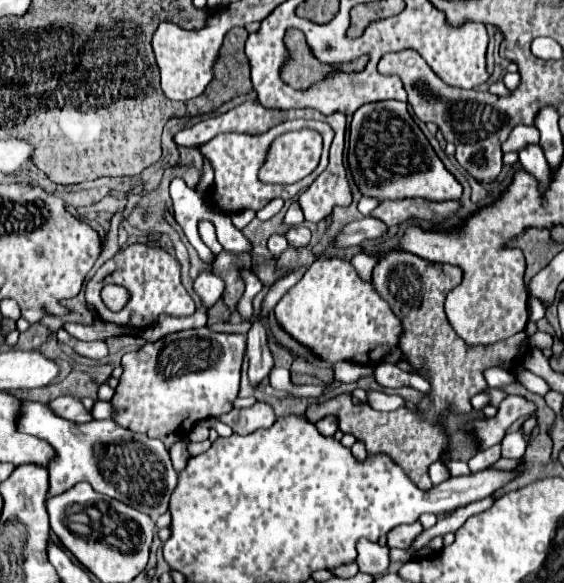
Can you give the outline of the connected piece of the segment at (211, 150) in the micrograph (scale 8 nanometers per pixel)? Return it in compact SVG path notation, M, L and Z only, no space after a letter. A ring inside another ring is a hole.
M294 119L294 121L284 121L276 127L272 127L270 131L262 133L262 135L238 135L238 133L224 133L224 135L216 135L212 140L203 144L203 151L206 151L206 157L211 162L214 170L214 203L222 209L222 211L242 211L242 209L262 209L266 203L270 203L272 199L276 197L282 197L282 199L292 199L296 197L300 191L304 191L308 185L312 185L312 181L328 167L328 149L330 149L330 143L334 139L334 129L324 123L324 121L308 121L308 119ZM302 127L308 127L308 129L316 129L322 137L324 137L324 153L322 153L322 159L320 159L320 165L318 169L308 177L308 179L302 179L294 185L264 185L260 179L258 179L258 169L264 161L264 153L268 149L268 145L282 133L288 133L292 129L302 129Z

